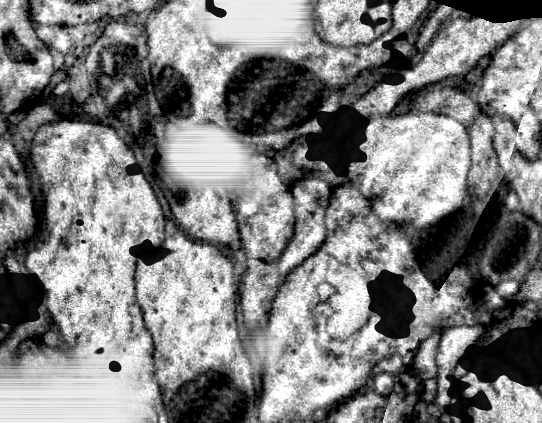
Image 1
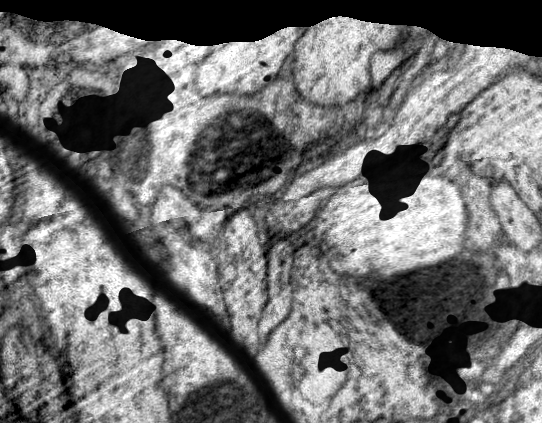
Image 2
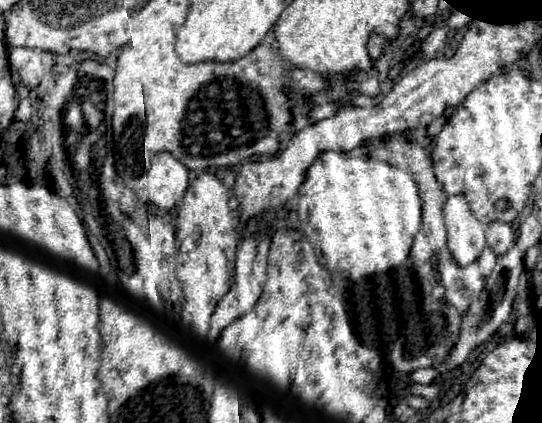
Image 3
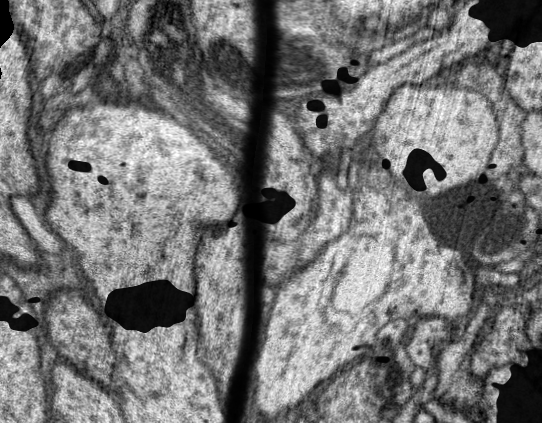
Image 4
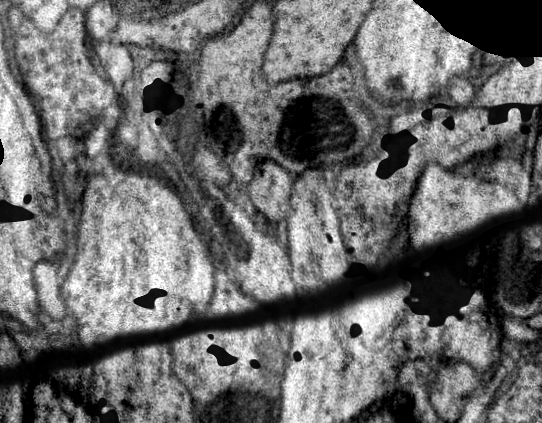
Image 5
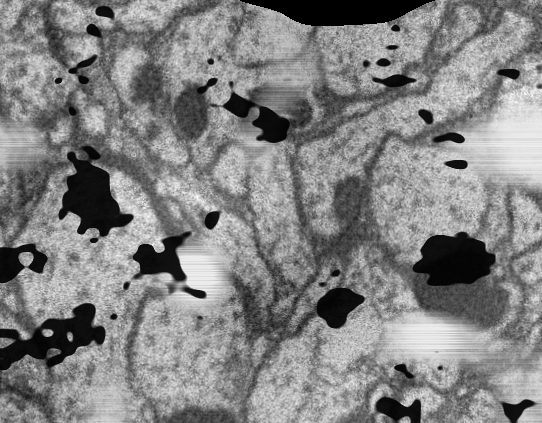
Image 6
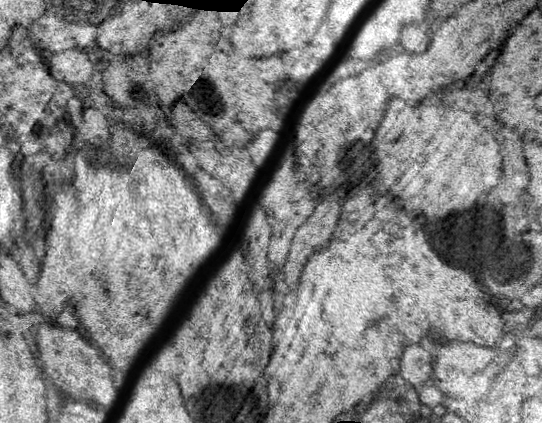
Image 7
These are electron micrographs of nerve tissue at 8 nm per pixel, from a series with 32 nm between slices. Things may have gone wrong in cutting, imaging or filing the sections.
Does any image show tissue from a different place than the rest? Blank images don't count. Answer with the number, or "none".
none

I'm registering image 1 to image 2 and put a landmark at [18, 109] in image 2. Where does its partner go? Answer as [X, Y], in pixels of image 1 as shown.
[64, 61]

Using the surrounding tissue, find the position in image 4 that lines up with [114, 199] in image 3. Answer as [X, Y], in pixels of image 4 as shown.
[232, 111]

